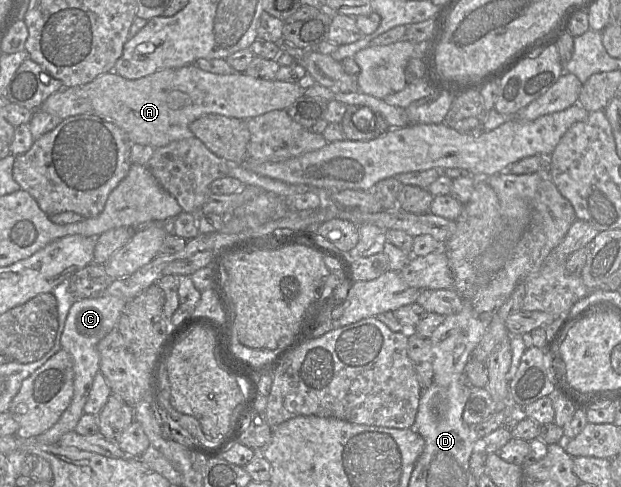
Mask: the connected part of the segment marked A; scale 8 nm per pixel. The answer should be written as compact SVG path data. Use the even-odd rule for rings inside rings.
M195 64L162 69L136 80L125 79L112 70L99 75L91 82L80 86L80 88L82 96L90 100L94 114L121 128L132 144L147 145L155 149L178 140L193 137L190 124L204 115L219 114L248 121L270 111L287 110L303 95L303 88L298 83L279 81L277 79L264 80L239 72L219 75L203 71Z

